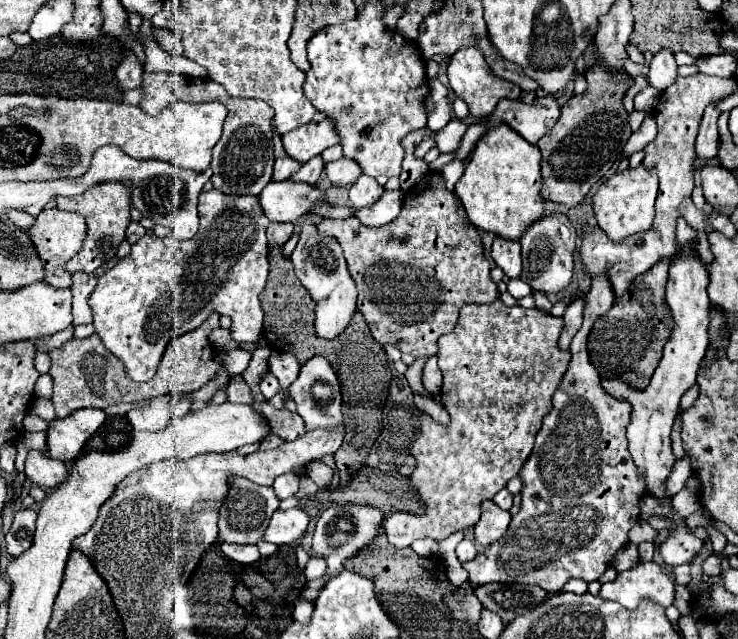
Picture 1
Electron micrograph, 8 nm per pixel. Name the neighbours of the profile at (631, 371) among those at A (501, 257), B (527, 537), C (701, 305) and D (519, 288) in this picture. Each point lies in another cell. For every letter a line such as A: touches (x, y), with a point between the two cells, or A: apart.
A: apart
B: touches (587, 340)
C: touches (663, 345)
D: apart

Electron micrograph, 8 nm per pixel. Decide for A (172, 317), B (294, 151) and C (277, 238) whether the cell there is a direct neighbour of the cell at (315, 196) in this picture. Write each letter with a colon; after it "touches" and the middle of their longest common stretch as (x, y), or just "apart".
A: touches (263, 209)
B: apart
C: touches (283, 222)

